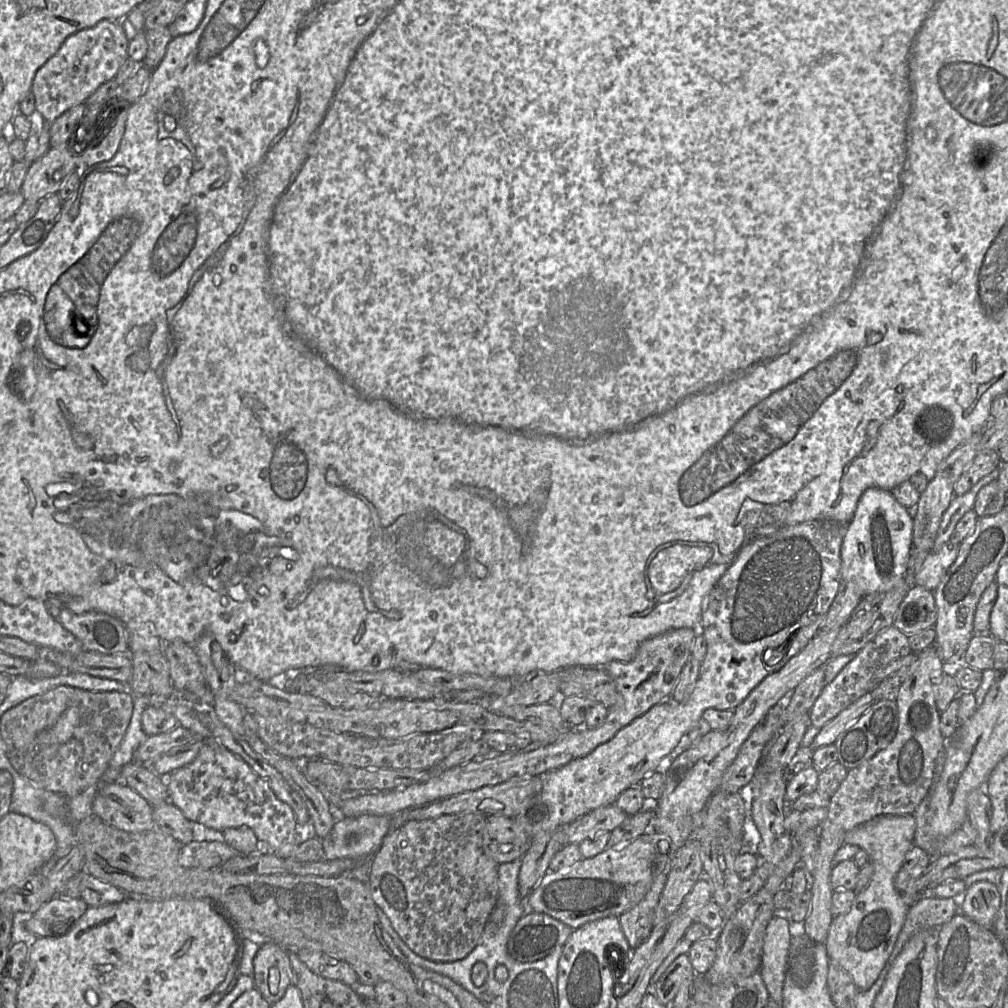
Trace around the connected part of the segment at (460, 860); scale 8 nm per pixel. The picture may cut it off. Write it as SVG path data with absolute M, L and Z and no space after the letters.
M446 814L411 821L392 829L370 861L368 886L376 905L386 914L403 941L417 954L434 961L461 960L474 950L496 907L498 866L483 850L486 816Z

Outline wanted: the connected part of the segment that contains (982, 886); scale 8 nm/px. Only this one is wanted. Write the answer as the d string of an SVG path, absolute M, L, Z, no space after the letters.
M987 881L976 882L966 889L963 897L953 897L961 914L982 927L992 930L992 925L1000 907L998 887Z

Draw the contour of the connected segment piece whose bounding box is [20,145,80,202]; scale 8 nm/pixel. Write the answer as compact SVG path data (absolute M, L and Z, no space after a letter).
M68 145L50 147L43 157L30 165L20 192L27 201L41 202L59 192L67 178L77 170L80 170L78 158Z

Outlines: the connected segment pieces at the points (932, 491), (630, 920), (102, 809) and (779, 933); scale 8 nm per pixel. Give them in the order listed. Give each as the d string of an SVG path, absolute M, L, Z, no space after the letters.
M982 432L973 435L968 441L956 448L938 467L925 491L915 506L913 516L912 544L918 550L930 550L933 547L942 517L955 496L954 487L962 473L973 462L980 451Z
M658 874L645 897L631 909L618 916L623 933L632 949L639 947L651 934L654 927L655 908L667 878L668 875Z
M122 781L98 786L92 809L104 822L126 832L155 827L153 807Z
M774 916L768 923L762 949L759 974L766 986L769 1000L782 1006L785 968L792 939L790 920Z

